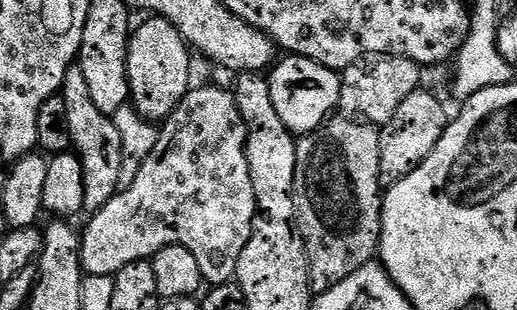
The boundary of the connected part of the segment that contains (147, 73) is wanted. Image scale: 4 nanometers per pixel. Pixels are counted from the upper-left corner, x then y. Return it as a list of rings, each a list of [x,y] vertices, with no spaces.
[[[150,16],[130,34],[128,83],[132,106],[152,123],[167,119],[190,90],[191,56],[185,39],[165,18]]]

